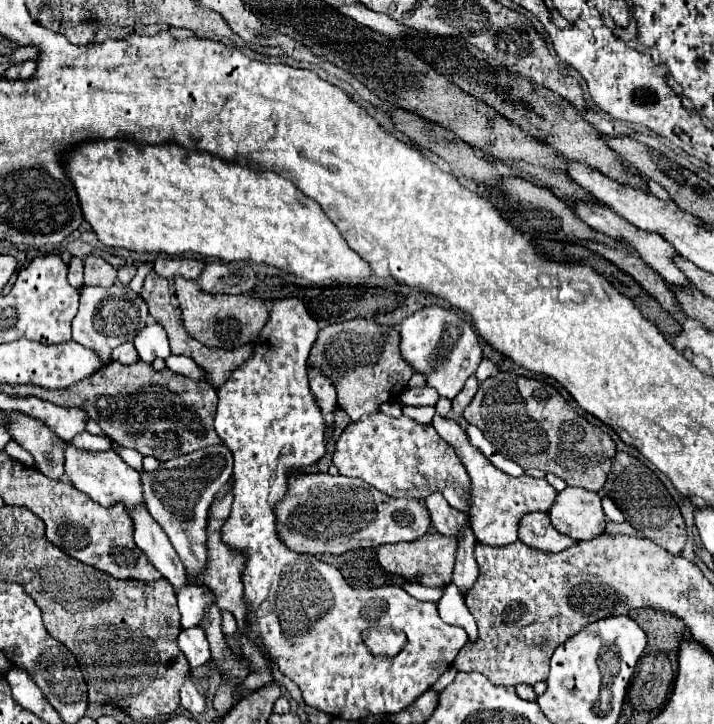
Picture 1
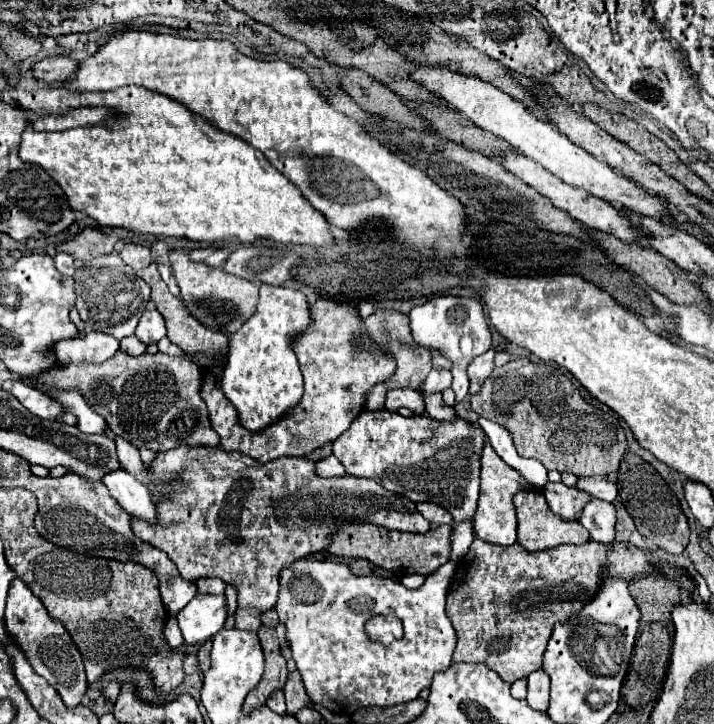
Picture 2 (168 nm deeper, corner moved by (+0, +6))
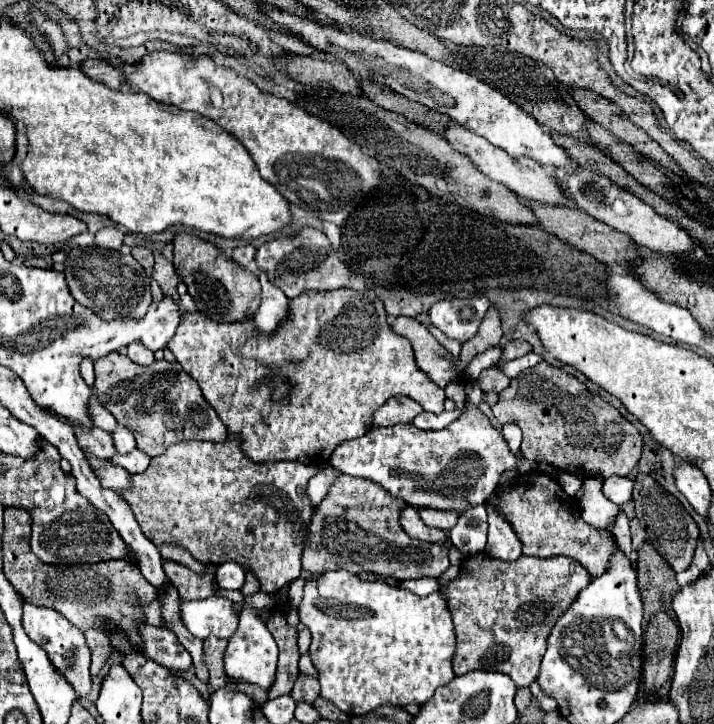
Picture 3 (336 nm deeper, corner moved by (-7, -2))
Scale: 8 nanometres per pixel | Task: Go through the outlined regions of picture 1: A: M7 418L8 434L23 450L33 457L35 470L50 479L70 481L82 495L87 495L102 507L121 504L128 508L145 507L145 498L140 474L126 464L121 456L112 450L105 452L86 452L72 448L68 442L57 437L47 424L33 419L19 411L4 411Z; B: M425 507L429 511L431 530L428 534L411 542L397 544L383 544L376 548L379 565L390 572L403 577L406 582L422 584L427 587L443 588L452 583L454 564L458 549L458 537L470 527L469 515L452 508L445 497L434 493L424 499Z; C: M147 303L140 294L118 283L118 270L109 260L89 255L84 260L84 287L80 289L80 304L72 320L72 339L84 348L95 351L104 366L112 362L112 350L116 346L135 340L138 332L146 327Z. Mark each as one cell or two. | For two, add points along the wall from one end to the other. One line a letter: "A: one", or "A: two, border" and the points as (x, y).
A: two, border (68, 443), (65, 446), (63, 455), (63, 476), (65, 479)
B: two, border (431, 530), (433, 529), (444, 535), (454, 536), (457, 539)
C: two, border (117, 283), (108, 287), (84, 287)

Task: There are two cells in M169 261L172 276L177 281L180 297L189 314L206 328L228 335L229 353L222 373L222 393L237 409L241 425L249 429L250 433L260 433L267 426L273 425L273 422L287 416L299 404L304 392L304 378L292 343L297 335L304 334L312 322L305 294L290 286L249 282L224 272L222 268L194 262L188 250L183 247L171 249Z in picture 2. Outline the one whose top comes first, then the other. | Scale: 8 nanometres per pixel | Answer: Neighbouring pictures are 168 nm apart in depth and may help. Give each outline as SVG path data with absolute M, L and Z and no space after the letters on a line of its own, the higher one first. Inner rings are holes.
M183 247L171 249L169 261L172 276L180 289L180 297L189 314L201 322L201 325L215 332L230 335L241 328L241 325L255 313L259 284L228 274L222 268L206 266L203 262L194 262L188 250Z
M260 283L255 313L241 328L228 335L229 353L222 373L222 393L233 403L234 409L237 409L238 421L250 433L260 433L267 426L273 425L273 422L280 421L280 418L287 416L301 401L304 378L292 343L297 335L304 334L311 322L310 306L305 294L290 286Z

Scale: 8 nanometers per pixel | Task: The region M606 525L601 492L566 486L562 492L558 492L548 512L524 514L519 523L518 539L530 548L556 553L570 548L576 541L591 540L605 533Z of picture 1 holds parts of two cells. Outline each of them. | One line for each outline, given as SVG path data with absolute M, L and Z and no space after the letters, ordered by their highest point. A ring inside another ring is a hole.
M566 486L562 492L558 492L548 514L551 525L555 527L557 532L576 541L591 540L606 532L607 519L602 507L601 492Z
M529 512L519 523L518 539L530 548L545 552L561 552L576 544L576 540L555 530L551 525L548 512Z

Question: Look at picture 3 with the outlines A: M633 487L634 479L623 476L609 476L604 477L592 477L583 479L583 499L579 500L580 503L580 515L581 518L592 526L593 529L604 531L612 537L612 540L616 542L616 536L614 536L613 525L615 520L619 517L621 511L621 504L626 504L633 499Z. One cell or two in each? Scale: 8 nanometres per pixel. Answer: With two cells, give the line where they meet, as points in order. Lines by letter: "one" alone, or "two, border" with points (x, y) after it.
A: two, border (604, 478), (600, 483), (600, 492), (608, 500), (620, 505)

